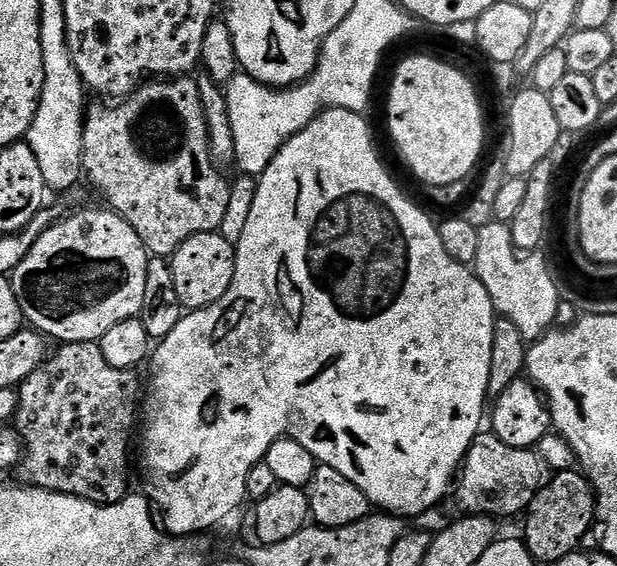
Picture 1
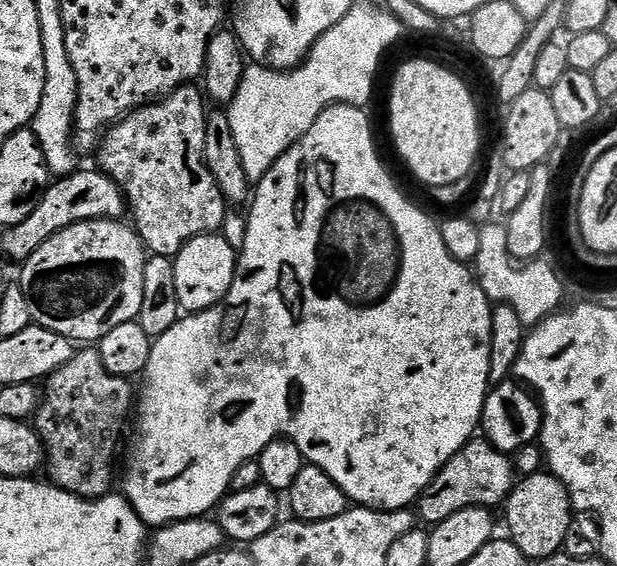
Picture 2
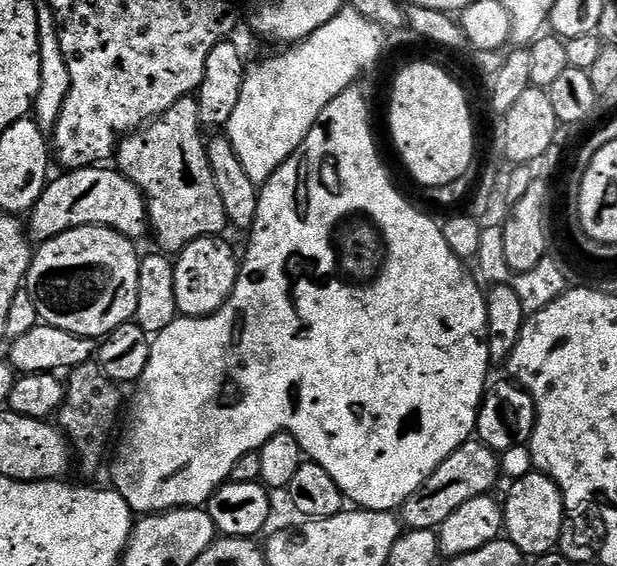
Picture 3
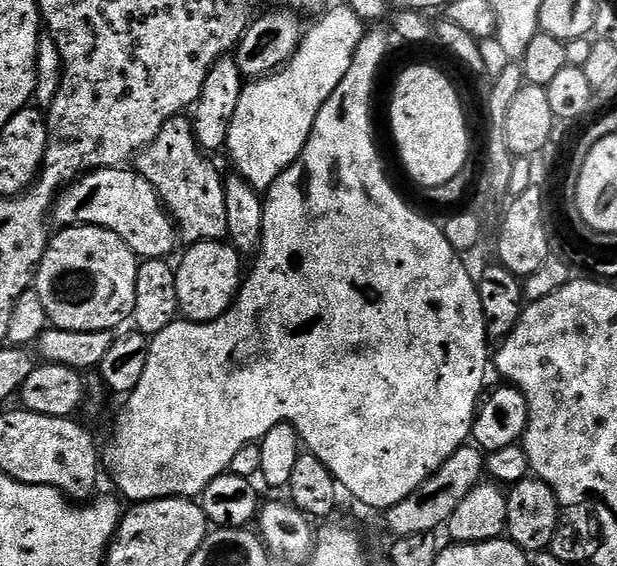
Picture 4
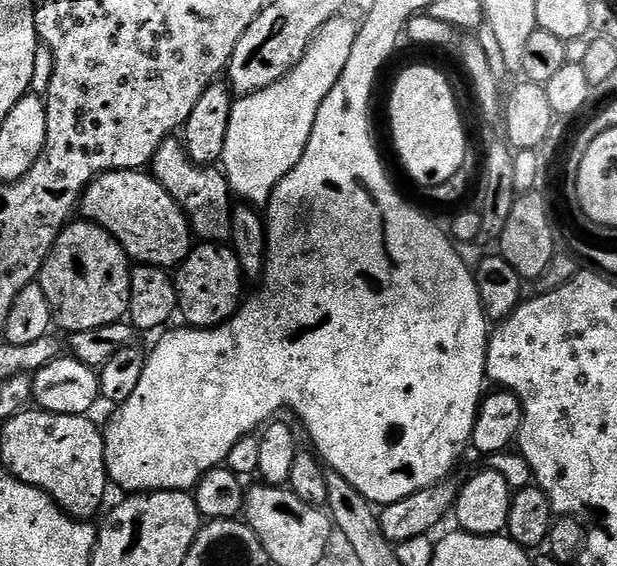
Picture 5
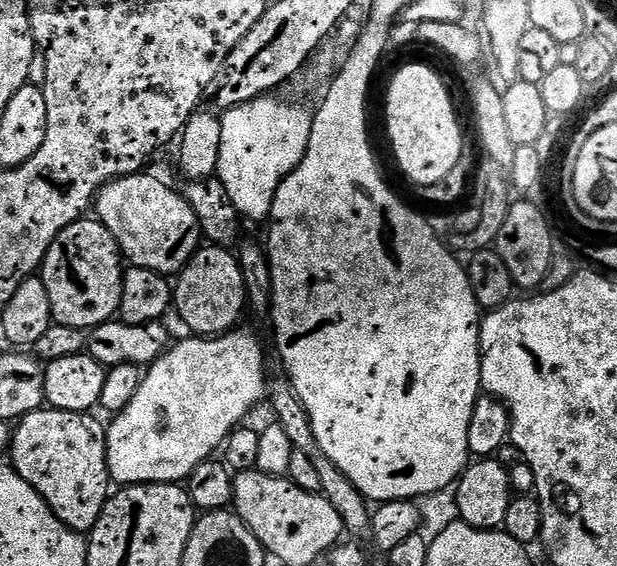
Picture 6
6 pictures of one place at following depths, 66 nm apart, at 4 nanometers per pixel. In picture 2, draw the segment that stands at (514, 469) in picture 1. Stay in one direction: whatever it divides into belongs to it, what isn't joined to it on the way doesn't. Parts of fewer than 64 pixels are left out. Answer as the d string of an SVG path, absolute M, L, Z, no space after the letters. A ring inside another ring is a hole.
M473 438L450 462L436 475L432 484L418 501L418 516L425 525L435 526L446 522L450 514L458 514L467 508L487 508L496 510L512 495L512 464L507 455L502 453L487 439Z

